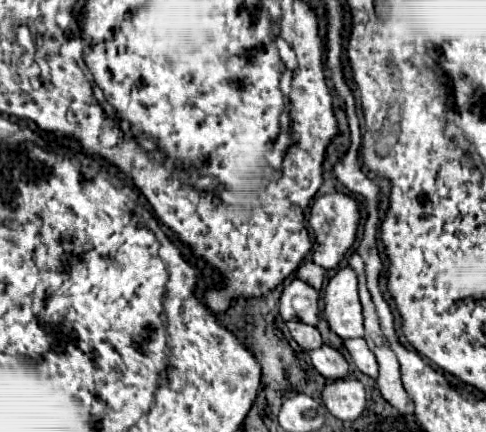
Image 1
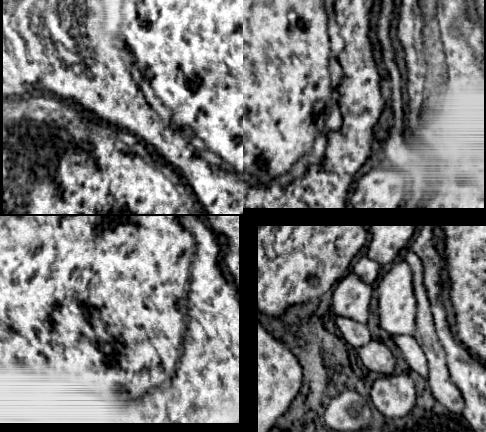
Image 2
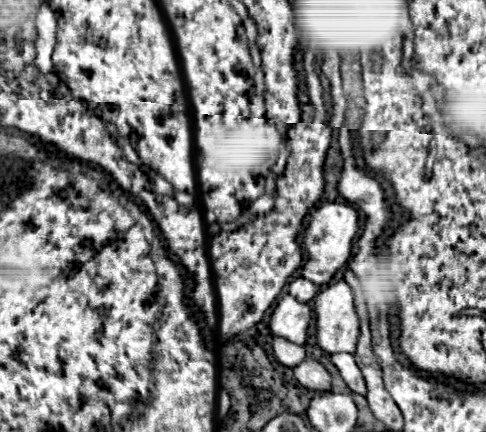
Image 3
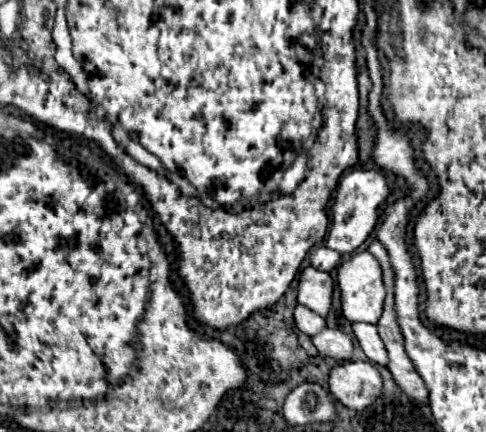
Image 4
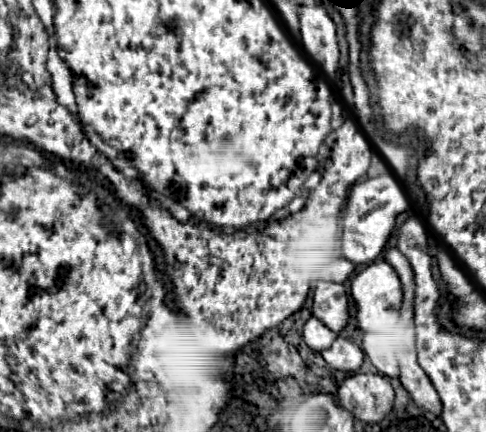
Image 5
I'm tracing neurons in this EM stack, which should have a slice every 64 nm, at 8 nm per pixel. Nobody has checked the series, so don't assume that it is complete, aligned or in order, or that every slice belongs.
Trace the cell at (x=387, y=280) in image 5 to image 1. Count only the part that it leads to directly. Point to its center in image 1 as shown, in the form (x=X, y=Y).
(x=344, y=312)

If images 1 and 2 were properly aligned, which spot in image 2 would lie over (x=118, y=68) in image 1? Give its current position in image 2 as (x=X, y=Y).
(x=164, y=44)

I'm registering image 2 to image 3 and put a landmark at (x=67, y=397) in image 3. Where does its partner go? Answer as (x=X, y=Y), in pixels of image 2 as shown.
(x=92, y=360)

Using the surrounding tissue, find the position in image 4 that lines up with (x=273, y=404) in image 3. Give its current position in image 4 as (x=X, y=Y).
(x=293, y=372)

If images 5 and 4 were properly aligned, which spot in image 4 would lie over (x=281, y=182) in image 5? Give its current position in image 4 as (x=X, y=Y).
(x=277, y=168)

